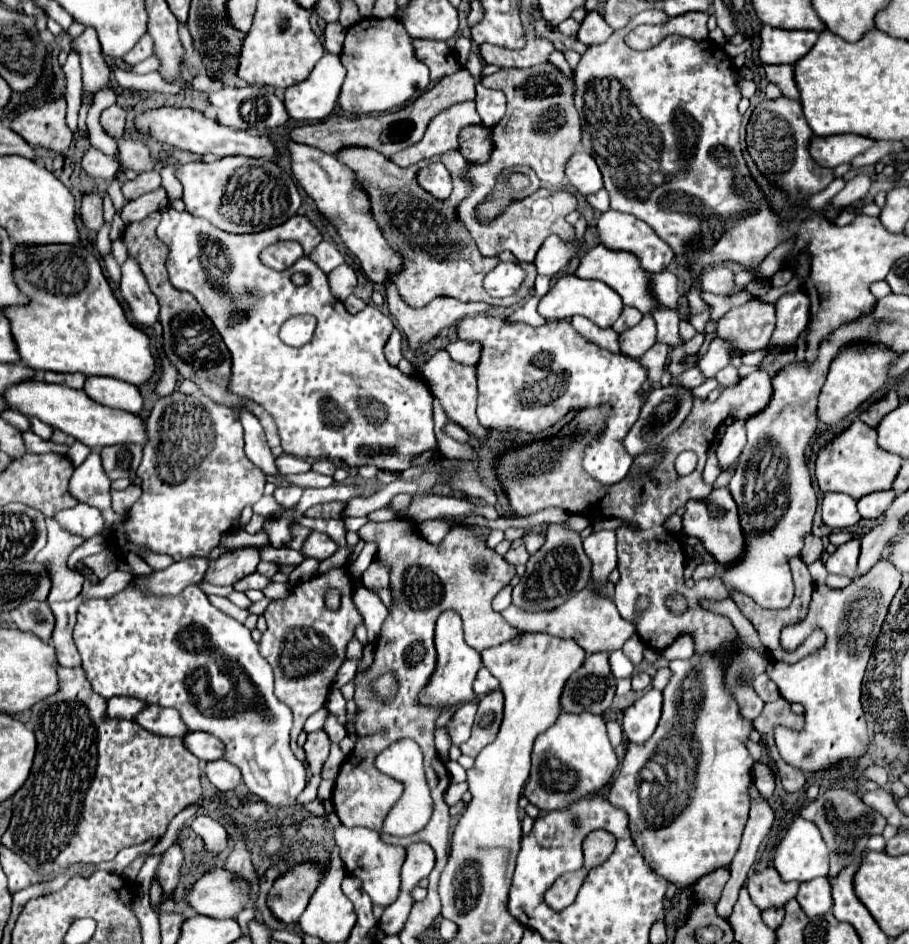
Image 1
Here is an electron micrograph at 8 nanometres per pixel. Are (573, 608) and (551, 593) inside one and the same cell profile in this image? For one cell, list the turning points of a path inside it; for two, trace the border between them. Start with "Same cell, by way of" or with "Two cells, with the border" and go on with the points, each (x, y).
Two cells, with the border (511, 604), (527, 612), (554, 611), (554, 609), (561, 607), (576, 593), (582, 592), (582, 589), (592, 585)

